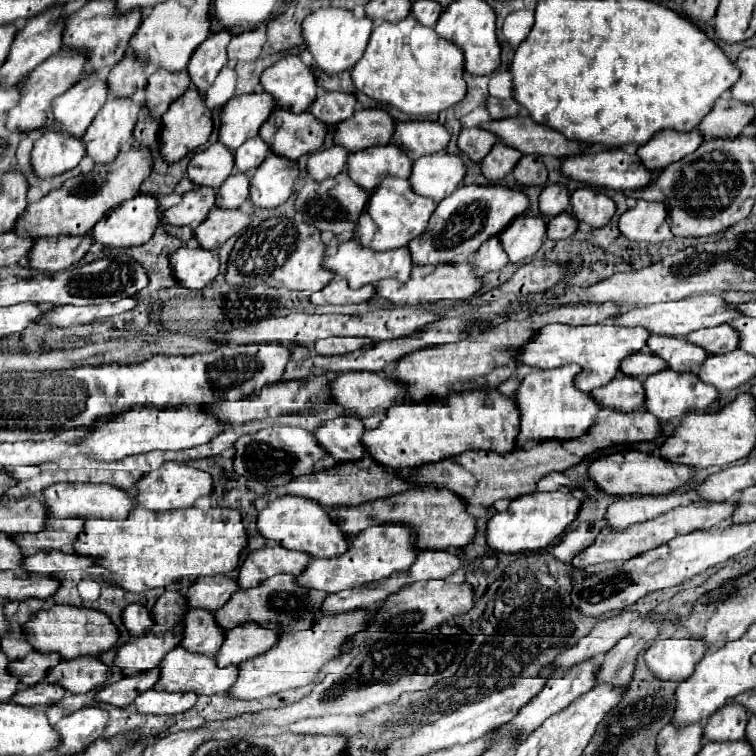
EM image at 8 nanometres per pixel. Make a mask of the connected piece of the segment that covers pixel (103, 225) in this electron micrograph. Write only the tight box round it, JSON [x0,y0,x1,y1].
[90,194,158,248]

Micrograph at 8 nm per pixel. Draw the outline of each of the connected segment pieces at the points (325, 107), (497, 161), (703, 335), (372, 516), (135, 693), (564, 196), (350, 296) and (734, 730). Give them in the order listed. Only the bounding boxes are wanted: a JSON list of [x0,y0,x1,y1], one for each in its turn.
[[310,92,356,126],[480,142,522,182],[686,324,740,354],[332,488,476,550],[96,668,160,706],[538,184,570,218],[310,278,374,304],[704,704,748,742]]

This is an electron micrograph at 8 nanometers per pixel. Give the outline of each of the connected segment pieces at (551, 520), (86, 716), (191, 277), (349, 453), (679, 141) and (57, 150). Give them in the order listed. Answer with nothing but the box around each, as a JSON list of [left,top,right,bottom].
[[488,490,582,552],[56,706,108,754],[170,248,218,290],[316,416,366,462],[638,130,704,172],[32,128,84,178]]

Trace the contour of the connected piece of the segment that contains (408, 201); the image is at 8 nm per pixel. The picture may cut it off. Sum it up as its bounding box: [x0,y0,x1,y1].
[352,178,436,252]

